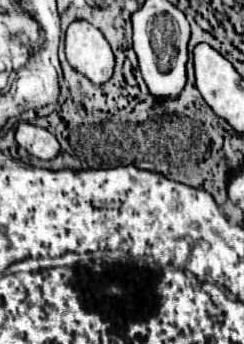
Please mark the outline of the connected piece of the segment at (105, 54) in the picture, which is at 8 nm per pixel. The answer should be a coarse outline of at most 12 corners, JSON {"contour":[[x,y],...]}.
{"contour":[[86,21],[66,31],[70,65],[94,85],[114,75],[106,37]]}

